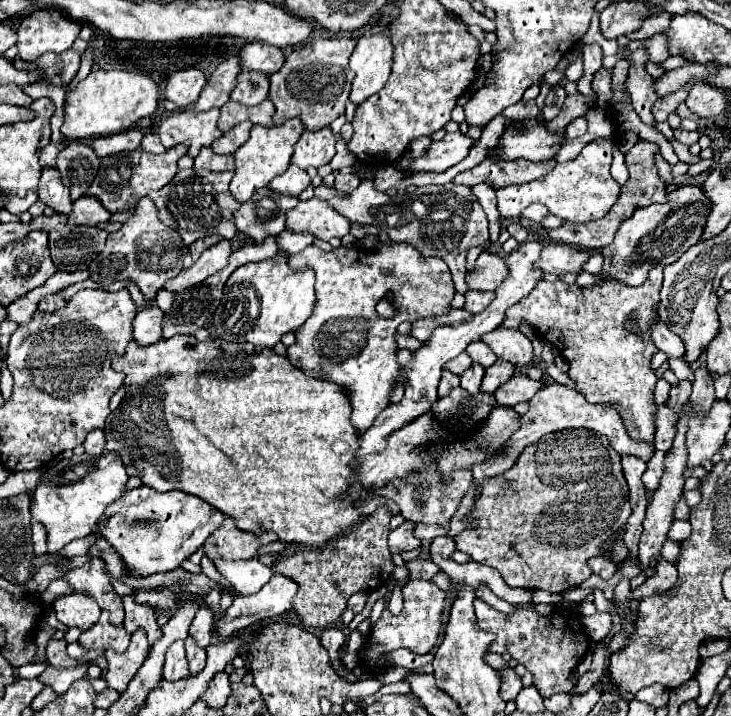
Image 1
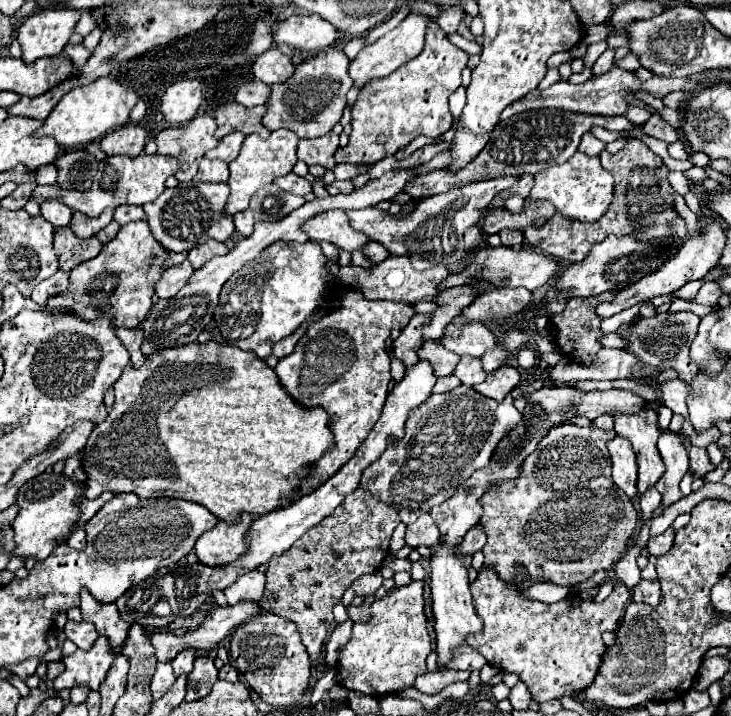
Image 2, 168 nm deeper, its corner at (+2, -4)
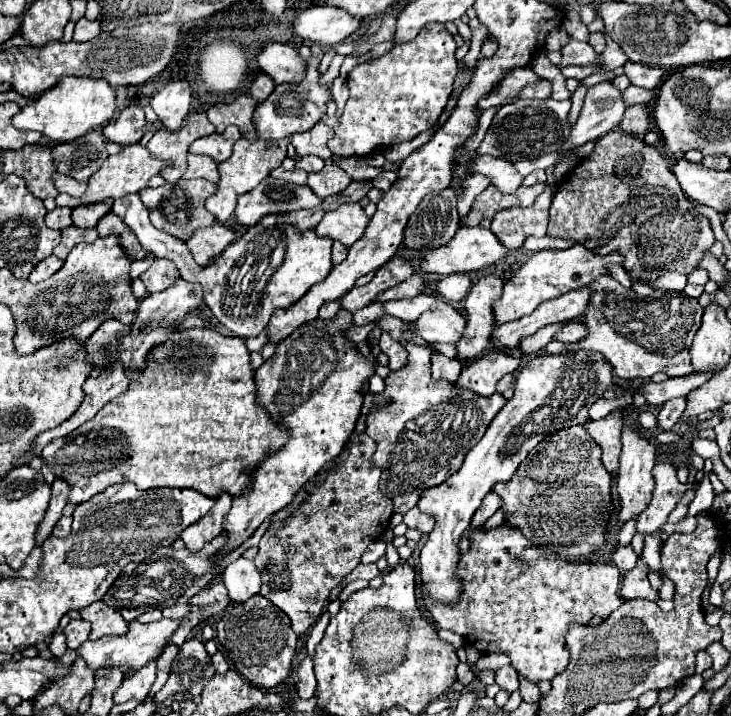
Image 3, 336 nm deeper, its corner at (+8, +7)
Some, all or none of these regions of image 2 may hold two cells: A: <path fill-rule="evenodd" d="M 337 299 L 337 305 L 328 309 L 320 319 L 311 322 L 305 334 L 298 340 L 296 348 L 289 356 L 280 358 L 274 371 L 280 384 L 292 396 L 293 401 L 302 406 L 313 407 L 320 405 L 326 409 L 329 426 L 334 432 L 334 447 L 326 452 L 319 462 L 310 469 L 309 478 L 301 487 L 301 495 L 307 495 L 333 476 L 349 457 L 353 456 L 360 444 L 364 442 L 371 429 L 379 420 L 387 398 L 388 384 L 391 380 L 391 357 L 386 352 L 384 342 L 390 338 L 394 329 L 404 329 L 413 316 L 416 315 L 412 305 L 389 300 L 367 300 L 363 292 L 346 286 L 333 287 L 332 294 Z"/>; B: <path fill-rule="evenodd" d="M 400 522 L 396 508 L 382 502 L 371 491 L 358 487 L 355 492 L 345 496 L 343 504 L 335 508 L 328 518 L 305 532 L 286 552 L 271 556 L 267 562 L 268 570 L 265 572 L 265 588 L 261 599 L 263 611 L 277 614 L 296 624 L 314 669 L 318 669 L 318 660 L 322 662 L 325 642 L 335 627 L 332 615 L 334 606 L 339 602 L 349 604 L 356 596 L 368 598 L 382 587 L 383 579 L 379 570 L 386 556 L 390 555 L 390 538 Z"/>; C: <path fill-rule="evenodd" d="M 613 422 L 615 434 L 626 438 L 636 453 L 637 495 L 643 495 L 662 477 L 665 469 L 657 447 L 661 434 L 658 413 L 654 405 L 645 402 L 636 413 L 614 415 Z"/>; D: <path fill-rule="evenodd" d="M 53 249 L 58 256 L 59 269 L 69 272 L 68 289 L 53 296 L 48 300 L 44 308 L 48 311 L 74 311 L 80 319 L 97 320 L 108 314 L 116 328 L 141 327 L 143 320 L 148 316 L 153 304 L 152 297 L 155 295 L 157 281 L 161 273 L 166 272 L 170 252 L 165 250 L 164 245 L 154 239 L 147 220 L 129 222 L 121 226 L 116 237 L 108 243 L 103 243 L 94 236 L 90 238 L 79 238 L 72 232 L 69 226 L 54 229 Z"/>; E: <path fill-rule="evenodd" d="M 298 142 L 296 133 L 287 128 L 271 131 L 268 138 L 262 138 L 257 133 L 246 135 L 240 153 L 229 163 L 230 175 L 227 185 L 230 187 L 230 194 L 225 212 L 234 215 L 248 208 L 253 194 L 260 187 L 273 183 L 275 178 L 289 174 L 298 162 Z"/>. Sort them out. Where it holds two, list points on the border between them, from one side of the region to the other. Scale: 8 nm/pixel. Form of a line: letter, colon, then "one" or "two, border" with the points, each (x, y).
A: one
B: two, border (378, 573), (365, 574), (358, 578), (344, 592), (341, 601)
C: one
D: two, border (103, 243), (101, 249), (94, 257), (76, 265), (69, 273)
E: one

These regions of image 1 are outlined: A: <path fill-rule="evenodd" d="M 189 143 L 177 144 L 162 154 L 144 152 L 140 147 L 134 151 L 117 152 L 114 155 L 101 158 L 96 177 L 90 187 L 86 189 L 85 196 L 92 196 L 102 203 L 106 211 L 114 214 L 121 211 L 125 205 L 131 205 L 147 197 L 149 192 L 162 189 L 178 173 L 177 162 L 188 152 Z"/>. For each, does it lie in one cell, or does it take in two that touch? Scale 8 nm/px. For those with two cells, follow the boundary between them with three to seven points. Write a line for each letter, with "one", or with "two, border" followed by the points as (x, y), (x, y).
A: one

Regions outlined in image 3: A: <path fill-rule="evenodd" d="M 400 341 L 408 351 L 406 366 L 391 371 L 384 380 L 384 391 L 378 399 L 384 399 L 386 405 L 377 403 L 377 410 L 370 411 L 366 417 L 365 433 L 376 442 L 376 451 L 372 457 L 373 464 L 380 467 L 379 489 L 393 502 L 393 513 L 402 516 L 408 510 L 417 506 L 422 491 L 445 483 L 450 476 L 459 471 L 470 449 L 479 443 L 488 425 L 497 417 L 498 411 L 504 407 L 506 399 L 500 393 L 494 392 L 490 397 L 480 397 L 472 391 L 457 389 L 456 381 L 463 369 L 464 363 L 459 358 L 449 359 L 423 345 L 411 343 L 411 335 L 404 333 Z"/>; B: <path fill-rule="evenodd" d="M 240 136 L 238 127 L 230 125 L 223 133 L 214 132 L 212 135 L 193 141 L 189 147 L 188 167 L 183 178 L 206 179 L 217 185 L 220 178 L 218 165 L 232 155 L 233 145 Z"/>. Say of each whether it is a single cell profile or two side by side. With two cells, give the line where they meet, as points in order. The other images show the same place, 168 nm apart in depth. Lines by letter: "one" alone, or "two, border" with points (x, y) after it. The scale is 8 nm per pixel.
A: two, border (433, 351), (430, 356), (430, 374), (434, 378), (448, 380), (455, 384)
B: two, border (190, 154), (206, 154), (218, 164)

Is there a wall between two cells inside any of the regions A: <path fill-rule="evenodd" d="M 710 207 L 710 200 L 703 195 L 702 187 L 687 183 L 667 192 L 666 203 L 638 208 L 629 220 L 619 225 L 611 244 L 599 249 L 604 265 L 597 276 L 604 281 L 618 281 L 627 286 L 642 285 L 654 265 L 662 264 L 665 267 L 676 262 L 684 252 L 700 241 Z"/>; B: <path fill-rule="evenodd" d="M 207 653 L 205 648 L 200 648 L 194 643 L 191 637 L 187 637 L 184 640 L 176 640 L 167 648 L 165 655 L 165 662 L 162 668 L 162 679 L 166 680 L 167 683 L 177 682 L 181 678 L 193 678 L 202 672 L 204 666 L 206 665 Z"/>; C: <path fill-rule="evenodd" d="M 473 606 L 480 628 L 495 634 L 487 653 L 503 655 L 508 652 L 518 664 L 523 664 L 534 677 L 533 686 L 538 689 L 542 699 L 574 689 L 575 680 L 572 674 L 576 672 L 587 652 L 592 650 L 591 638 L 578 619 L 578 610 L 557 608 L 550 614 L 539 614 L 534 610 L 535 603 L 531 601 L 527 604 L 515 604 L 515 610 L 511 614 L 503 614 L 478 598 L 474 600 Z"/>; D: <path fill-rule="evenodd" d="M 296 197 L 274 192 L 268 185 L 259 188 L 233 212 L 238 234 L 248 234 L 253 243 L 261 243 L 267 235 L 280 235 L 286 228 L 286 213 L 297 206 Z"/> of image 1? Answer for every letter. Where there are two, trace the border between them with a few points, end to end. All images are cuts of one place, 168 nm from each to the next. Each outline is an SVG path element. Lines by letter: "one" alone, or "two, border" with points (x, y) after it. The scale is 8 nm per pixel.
A: one
B: two, border (185, 641), (184, 651), (187, 676)
C: one
D: one

